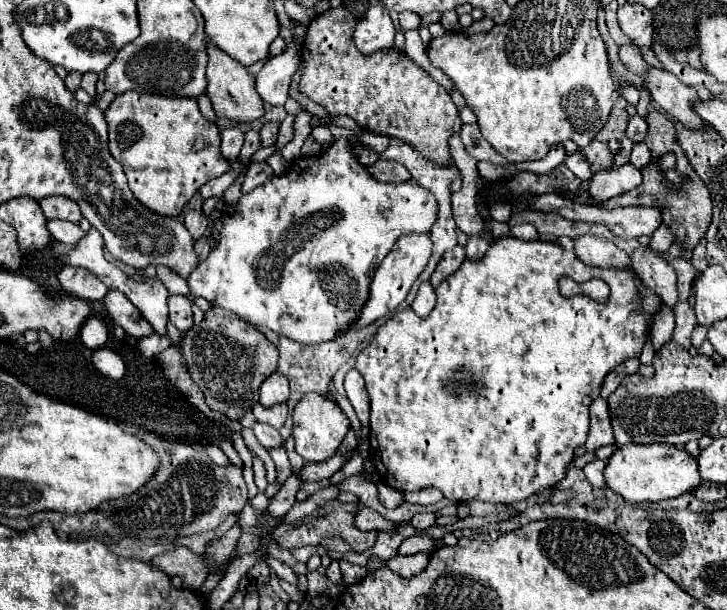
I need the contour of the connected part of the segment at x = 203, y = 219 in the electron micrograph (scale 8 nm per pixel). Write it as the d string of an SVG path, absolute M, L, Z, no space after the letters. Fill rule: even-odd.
M186 210L184 212L184 222L186 222L186 228L190 230L190 234L194 236L194 240L198 240L204 232L206 232L206 226L208 226L208 216L202 212L202 210Z

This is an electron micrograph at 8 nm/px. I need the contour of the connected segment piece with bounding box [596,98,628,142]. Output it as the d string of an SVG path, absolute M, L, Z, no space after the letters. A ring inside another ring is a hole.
M616 98L614 108L612 108L612 112L610 112L610 118L608 118L606 126L596 134L596 140L600 140L600 142L608 142L608 140L616 138L621 141L621 138L624 138L626 124L628 124L626 102L624 102L624 100L620 100L620 98Z

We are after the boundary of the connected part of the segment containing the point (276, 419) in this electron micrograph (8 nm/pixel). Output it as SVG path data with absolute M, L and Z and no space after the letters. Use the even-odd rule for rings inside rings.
M256 403L251 410L259 422L268 422L276 430L280 430L284 426L288 416L288 406L286 403L276 404L274 408L264 408L261 404Z

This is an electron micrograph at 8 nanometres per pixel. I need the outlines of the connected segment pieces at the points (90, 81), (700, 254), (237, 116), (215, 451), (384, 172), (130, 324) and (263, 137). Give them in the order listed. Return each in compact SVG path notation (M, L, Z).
M94 72L82 74L80 88L84 88L84 90L86 90L90 96L96 96L96 80L98 80L98 74L94 74Z
M700 240L698 246L692 250L692 266L694 266L698 272L702 272L702 270L708 266L706 260L704 260L704 250L706 250L706 242L704 242L704 240Z
M214 44L206 46L208 50L208 70L206 70L206 78L208 78L208 88L206 94L212 100L212 106L218 114L218 118L222 120L232 120L236 124L242 122L254 122L258 118L264 116L264 102L256 92L256 80L254 76L248 74L248 70L238 64L238 60L234 60L232 56L228 56L226 52L222 52L220 48L214 48Z
M206 446L206 452L208 452L208 456L212 458L212 462L218 464L218 466L230 466L230 464L232 464L232 462L228 460L228 456L224 456L224 452L222 452L218 446Z
M378 160L374 166L364 166L366 172L370 172L370 176L374 180L380 180L380 182L406 182L410 180L410 174L408 170L398 164L398 162L392 162L392 160Z
M108 290L106 298L104 298L104 306L108 310L110 320L114 324L118 324L120 328L124 328L126 334L130 334L134 338L144 338L154 332L150 328L150 324L142 318L138 308L134 308L134 304L130 304L130 300L122 292Z
M266 122L260 130L260 146L266 148L266 146L274 146L276 142L276 136L278 136L278 124L276 122Z

